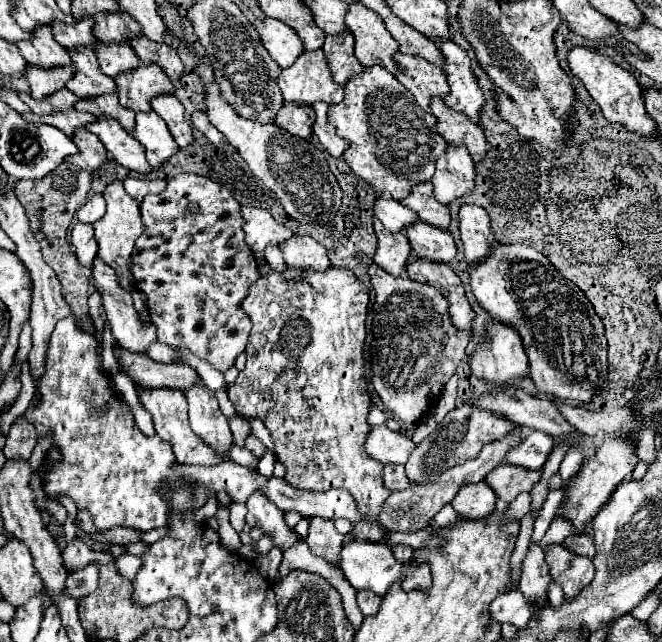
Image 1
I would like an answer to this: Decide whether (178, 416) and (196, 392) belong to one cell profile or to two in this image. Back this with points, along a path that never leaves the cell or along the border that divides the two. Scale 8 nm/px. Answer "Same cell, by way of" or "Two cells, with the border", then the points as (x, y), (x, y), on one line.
Two cells, with the border (183, 392), (189, 406), (191, 429), (208, 446), (211, 446), (211, 449), (214, 449), (218, 454), (226, 458)

